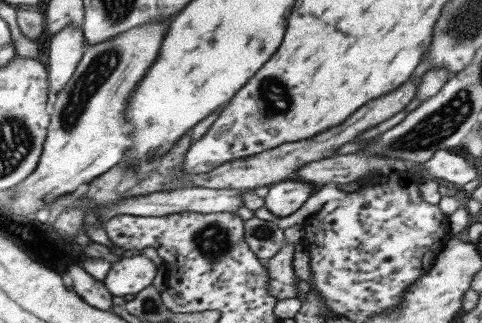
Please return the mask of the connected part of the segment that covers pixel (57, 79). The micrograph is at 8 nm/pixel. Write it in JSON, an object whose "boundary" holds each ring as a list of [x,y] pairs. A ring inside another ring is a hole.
{"boundary":[[[66,25],[62,31],[58,31],[49,39],[46,93],[48,103],[54,101],[56,93],[74,72],[85,46],[82,27],[74,25]]]}

